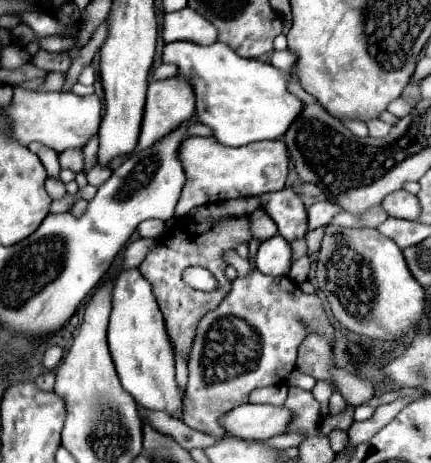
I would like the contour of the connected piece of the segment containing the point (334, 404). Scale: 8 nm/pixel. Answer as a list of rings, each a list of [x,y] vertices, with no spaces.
[[[335,392],[335,394],[331,396],[331,400],[329,400],[329,416],[341,414],[341,412],[345,410],[345,406],[347,406],[347,402],[343,400],[343,396],[341,396],[339,392]]]

